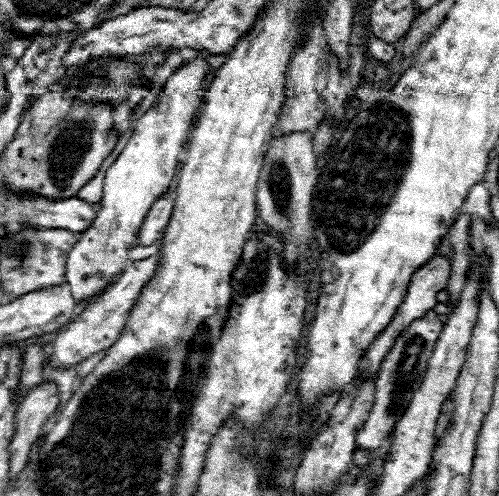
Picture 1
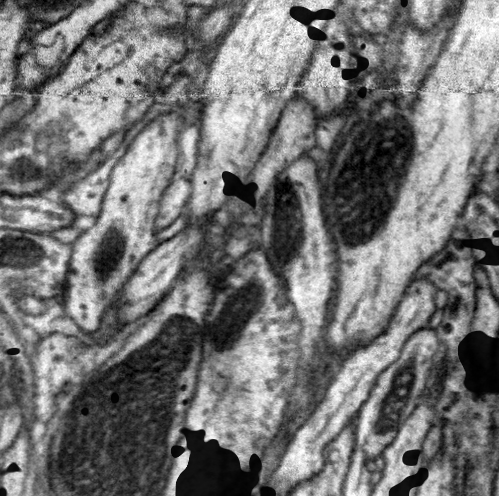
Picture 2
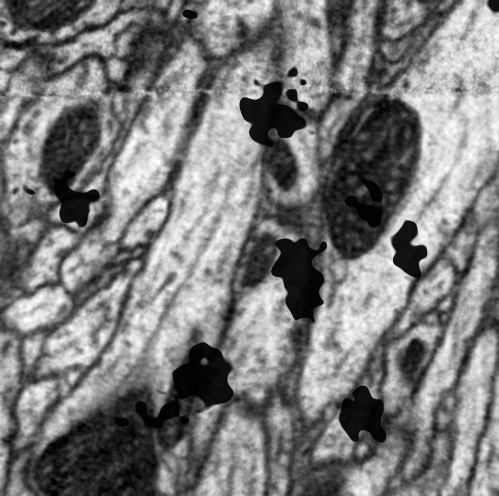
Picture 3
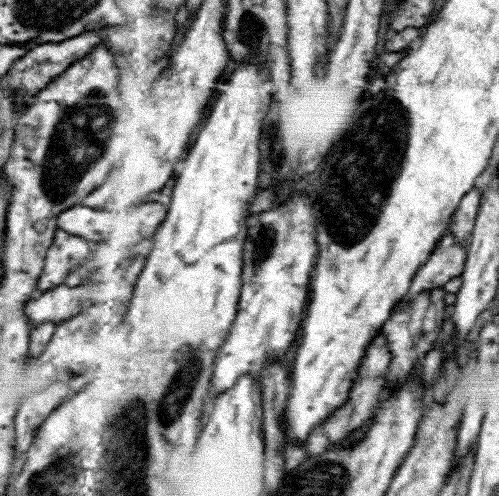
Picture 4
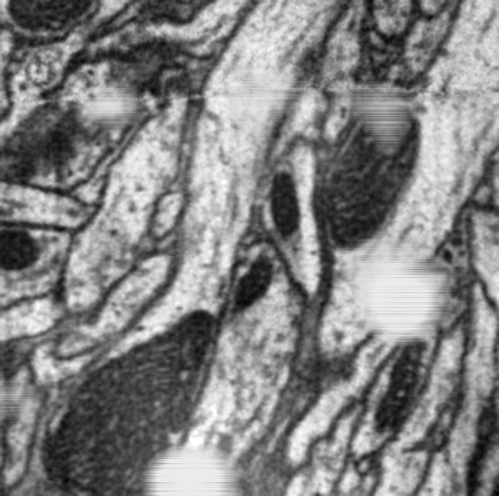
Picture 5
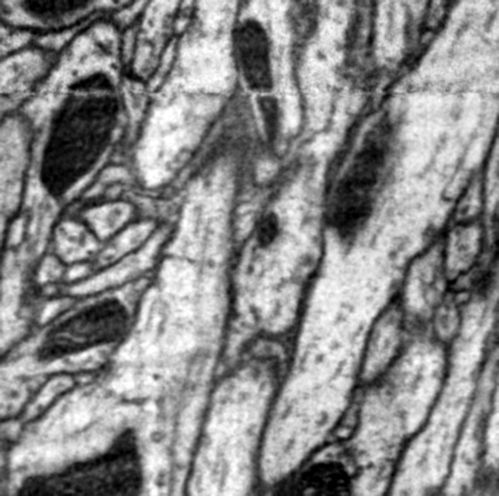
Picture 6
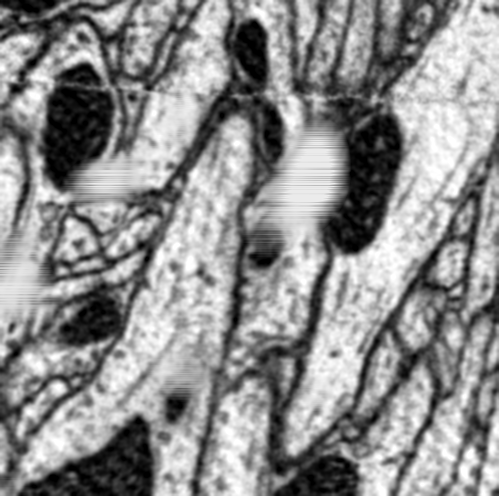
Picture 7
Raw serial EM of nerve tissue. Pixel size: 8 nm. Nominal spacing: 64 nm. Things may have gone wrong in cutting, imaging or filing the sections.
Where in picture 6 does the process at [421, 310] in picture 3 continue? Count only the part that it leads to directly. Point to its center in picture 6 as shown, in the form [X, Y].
[464, 244]

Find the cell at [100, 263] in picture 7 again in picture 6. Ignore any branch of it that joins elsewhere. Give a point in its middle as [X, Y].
[80, 271]

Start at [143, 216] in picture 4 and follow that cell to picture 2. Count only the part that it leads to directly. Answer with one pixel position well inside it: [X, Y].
[172, 205]

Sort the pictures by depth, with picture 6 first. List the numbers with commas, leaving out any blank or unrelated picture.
6, 7, 4, 3, 1, 5, 2

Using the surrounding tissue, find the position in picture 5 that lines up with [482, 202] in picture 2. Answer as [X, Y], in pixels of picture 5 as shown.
[479, 203]

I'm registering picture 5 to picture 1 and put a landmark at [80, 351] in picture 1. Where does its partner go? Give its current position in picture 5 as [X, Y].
[76, 348]

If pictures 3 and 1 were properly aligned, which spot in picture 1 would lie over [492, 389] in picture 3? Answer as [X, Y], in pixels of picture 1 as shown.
[495, 379]

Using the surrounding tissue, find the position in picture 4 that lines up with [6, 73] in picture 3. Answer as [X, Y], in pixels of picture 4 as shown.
[9, 75]

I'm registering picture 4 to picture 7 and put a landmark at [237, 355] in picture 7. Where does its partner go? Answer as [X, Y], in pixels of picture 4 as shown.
[234, 344]

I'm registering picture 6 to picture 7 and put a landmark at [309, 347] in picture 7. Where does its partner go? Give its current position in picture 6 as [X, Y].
[298, 346]

